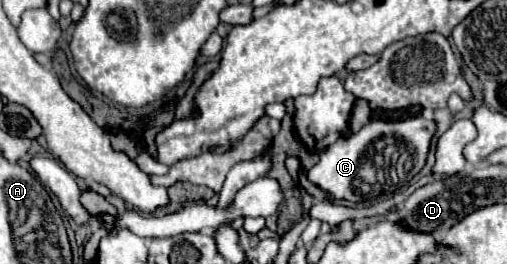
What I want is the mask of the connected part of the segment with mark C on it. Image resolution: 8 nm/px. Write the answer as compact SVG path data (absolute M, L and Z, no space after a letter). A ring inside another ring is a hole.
M423 117L394 122L369 121L359 133L339 137L333 145L321 151L319 163L307 171L307 177L335 199L349 199L357 203L385 199L387 195L395 195L403 189L405 183L423 169L435 131L437 121Z

